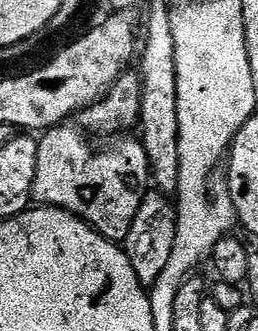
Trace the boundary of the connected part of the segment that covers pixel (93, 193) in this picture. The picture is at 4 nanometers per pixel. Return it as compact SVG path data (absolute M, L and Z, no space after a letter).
M67 122L41 133L36 150L36 182L32 186L35 205L59 208L80 217L85 224L106 240L124 242L136 210L151 191L152 179L148 154L141 139L114 138L109 141L110 152L97 152L89 144L81 127Z

